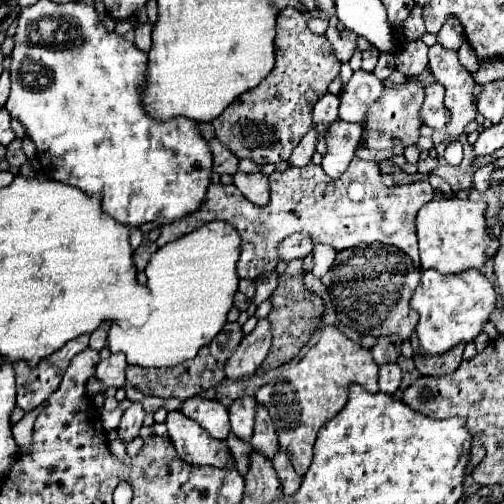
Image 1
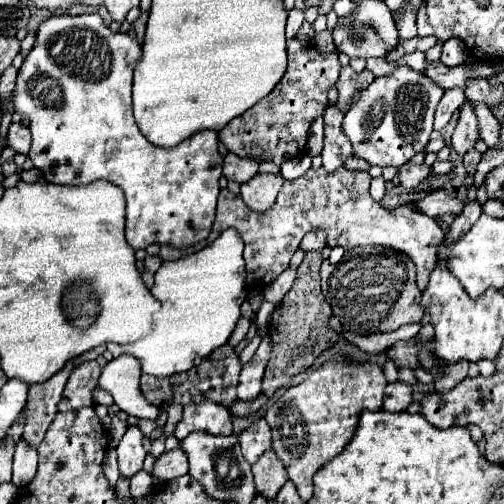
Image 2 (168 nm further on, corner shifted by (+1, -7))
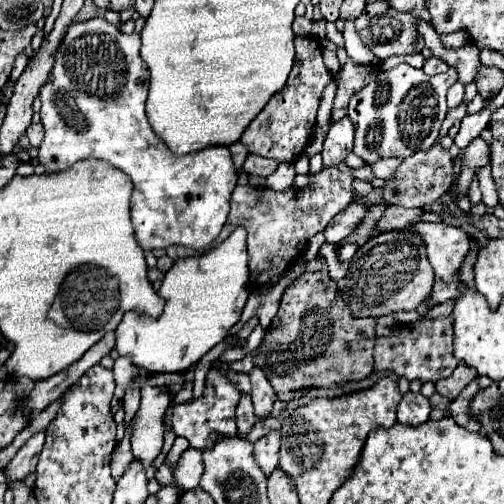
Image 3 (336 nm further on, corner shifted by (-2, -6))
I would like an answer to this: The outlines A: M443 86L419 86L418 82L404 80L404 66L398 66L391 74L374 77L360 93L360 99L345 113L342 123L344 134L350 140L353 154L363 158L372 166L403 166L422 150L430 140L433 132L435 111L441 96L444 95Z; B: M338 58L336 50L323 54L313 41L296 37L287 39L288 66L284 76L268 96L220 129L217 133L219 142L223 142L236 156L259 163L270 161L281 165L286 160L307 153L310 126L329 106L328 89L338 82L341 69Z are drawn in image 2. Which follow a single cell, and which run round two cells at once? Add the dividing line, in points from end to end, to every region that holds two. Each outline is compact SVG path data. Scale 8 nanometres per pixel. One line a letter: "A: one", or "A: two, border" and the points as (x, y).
A: one
B: one

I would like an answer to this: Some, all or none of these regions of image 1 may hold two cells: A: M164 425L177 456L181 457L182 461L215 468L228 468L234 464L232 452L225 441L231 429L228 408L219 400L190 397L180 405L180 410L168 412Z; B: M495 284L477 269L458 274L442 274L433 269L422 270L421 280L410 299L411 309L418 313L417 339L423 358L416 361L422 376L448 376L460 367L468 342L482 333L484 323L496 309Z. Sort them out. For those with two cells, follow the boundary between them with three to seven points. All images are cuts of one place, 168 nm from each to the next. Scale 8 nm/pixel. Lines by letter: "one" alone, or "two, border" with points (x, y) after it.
A: two, border (179, 410), (192, 418), (212, 437), (224, 440)
B: two, border (465, 344), (457, 343), (445, 352), (423, 357)

